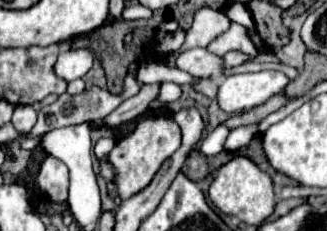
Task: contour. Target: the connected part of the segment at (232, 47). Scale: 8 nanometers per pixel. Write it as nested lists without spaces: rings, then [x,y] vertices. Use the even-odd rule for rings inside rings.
[[[233,23],[223,35],[219,35],[215,41],[211,41],[207,51],[211,51],[213,55],[219,55],[219,57],[225,55],[227,51],[239,51],[239,53],[245,53],[253,59],[259,55],[259,51],[253,45],[247,29],[239,23]]]

